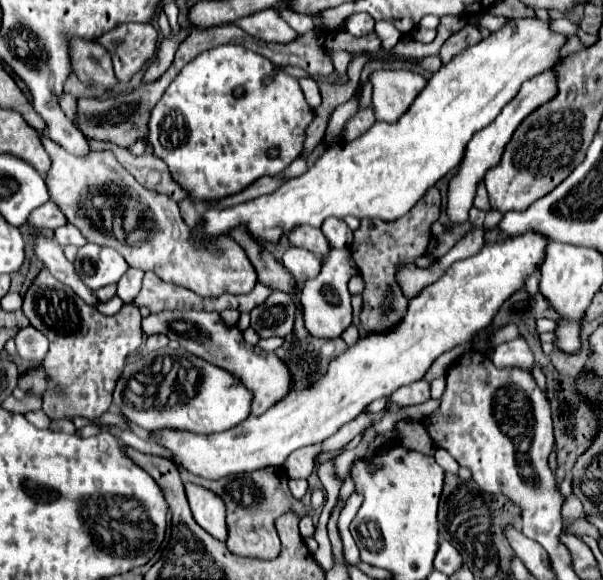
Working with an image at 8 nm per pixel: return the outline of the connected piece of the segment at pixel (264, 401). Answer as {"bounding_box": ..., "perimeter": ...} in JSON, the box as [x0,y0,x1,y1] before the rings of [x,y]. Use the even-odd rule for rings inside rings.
{"bounding_box":[141,310,291,416],"perimeter":[[[165,310],[157,314],[149,314],[141,322],[143,334],[165,334],[169,340],[177,340],[187,352],[207,360],[209,364],[215,364],[237,378],[255,394],[251,404],[251,416],[259,416],[269,406],[277,404],[285,394],[291,390],[291,374],[287,366],[275,356],[261,352],[255,346],[249,346],[241,338],[239,328],[227,328],[217,312],[195,312],[195,310]]]}

